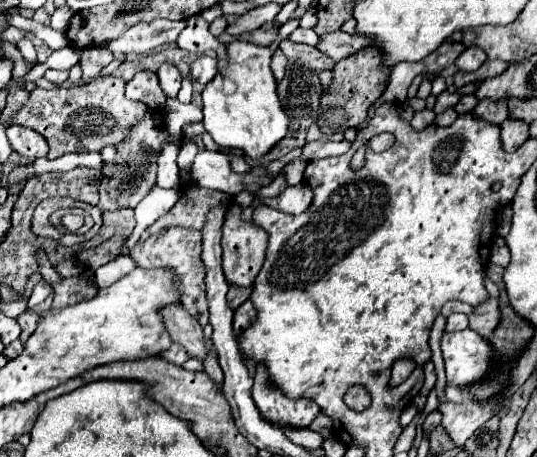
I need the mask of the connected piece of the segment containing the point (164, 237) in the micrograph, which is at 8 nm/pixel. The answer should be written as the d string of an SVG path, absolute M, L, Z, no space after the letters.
M168 227L156 235L150 235L146 241L138 241L130 249L130 257L134 259L136 267L142 269L172 269L174 275L178 275L178 291L180 291L180 303L182 307L198 319L198 323L204 327L208 323L208 303L206 303L206 285L204 285L204 265L200 261L200 237L202 233L196 229L184 229L184 227Z

